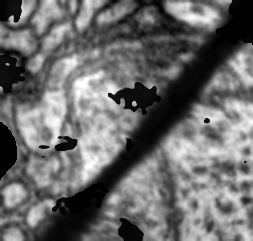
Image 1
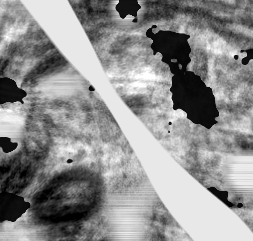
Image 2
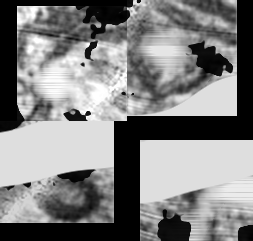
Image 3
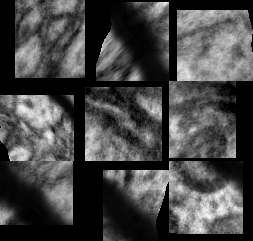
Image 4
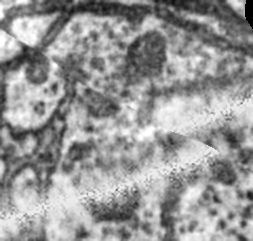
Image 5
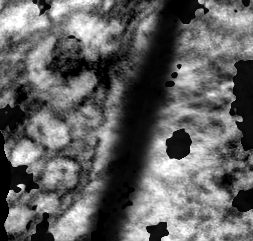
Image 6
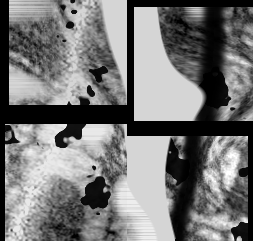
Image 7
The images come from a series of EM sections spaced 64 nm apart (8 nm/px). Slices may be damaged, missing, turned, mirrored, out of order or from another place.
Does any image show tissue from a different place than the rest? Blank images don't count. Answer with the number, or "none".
7

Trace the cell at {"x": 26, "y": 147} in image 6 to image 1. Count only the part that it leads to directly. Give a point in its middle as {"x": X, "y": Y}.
{"x": 15, "y": 193}

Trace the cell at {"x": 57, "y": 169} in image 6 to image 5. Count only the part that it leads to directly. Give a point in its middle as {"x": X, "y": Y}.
{"x": 24, "y": 190}

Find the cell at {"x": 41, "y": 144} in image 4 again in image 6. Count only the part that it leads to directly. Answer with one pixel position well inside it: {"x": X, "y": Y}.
{"x": 47, "y": 128}

